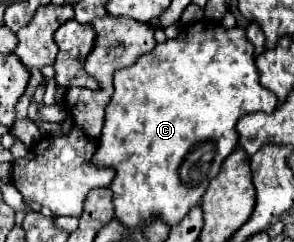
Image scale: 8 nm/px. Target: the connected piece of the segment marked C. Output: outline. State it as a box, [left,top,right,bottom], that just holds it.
[92,20,278,226]

